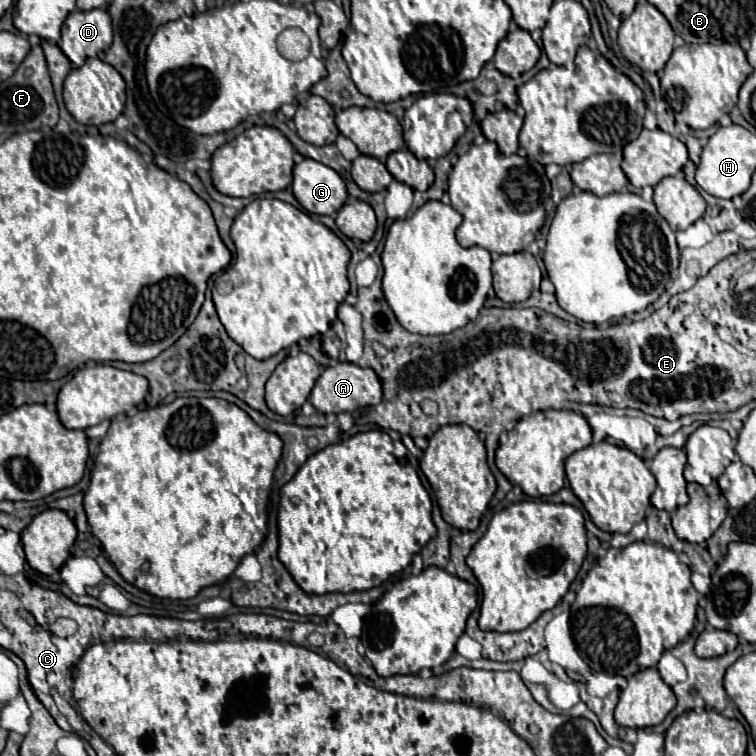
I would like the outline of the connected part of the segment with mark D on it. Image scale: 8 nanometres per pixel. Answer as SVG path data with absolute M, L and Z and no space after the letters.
M96 8L96 10L88 10L88 12L72 10L62 24L60 50L68 56L68 60L74 66L82 66L88 58L96 58L100 52L108 50L110 44L112 44L112 20L104 8Z

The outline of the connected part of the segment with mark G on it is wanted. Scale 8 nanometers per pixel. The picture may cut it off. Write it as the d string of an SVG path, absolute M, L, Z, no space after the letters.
M304 158L292 170L292 190L296 200L310 214L334 216L346 202L348 192L344 180L330 166Z

